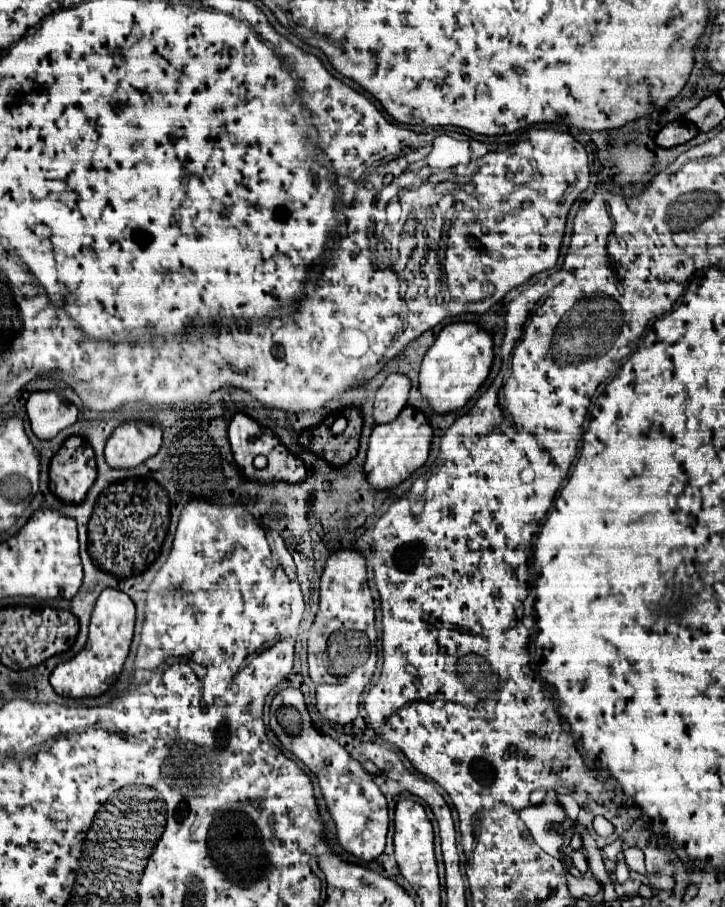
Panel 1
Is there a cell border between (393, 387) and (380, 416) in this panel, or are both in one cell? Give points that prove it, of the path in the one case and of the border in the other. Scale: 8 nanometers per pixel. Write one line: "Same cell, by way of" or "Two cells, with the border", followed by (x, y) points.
Same cell, by way of (388, 411)

